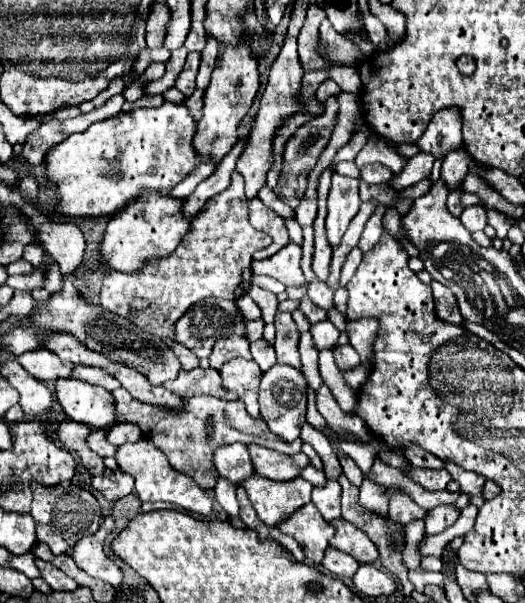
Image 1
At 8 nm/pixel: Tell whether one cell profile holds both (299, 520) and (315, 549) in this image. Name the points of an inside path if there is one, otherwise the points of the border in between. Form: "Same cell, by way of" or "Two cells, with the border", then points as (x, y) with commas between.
Same cell, by way of (309, 534)

